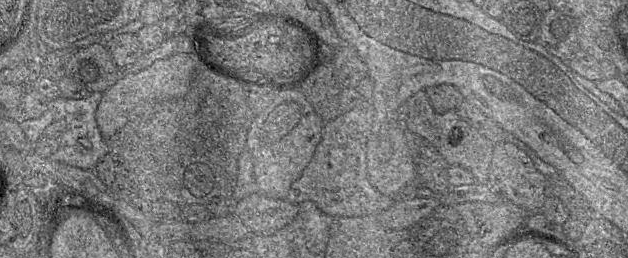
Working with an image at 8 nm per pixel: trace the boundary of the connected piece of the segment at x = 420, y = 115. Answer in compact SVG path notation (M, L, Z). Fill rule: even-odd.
M424 90L411 96L407 101L408 117L404 128L418 134L431 143L443 156L449 166L460 166L470 171L475 183L487 184L489 168L495 144L481 135L472 125L462 119L457 111L437 113Z

